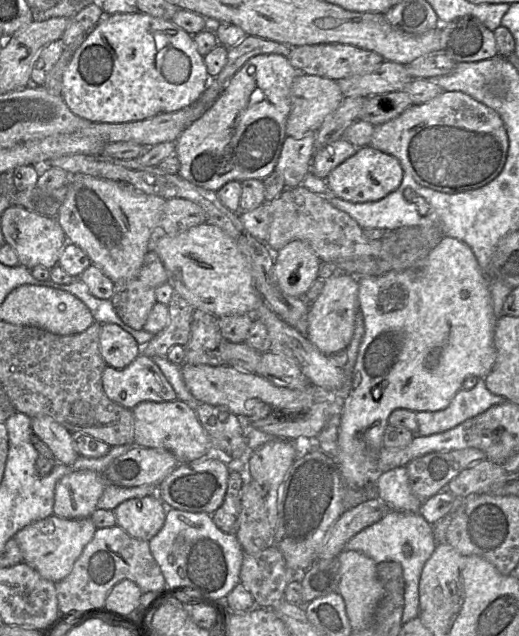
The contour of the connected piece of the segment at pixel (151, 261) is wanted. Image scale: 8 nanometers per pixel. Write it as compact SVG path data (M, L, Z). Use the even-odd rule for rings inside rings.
M149 251L138 274L114 283L110 299L121 320L135 330L143 330L156 303L155 290L168 281L167 271L154 251Z

